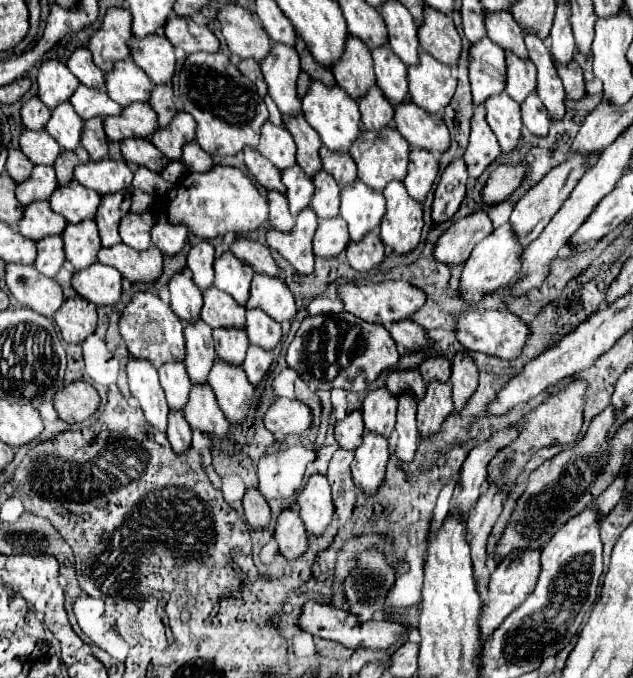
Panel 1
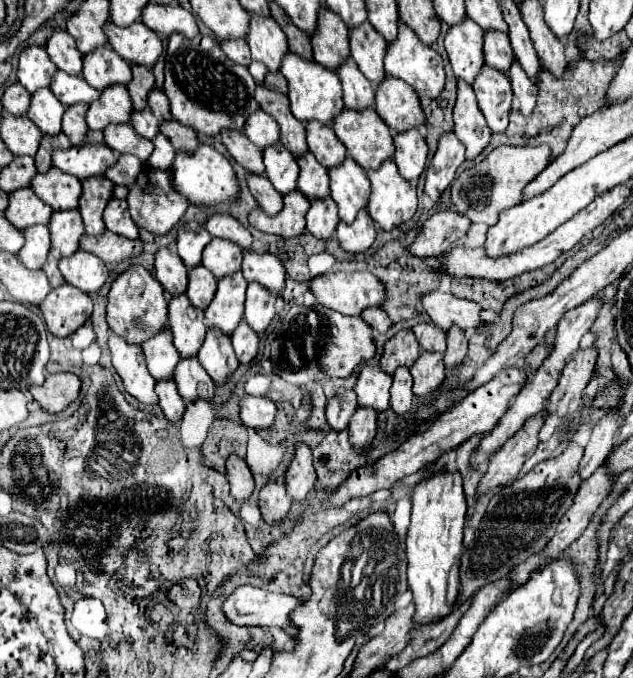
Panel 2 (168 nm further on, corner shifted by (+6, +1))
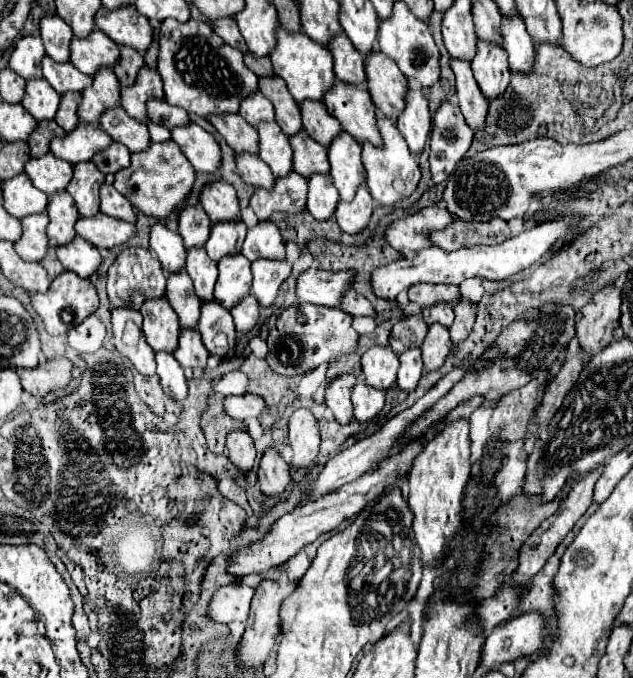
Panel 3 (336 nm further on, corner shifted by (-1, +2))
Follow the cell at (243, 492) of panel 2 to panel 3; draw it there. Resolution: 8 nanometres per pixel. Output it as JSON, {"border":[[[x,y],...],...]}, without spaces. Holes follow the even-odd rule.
{"border":[[[244,430],[230,432],[226,438],[226,448],[228,448],[228,458],[238,470],[248,472],[254,466],[256,450],[254,450],[254,442],[248,432]]]}

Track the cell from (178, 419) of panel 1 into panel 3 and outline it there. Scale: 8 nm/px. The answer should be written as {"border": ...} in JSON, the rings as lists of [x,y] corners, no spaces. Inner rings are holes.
{"border":[[[158,352],[156,364],[158,364],[156,374],[160,376],[160,384],[162,384],[164,392],[174,400],[184,400],[188,394],[188,386],[186,386],[184,370],[182,370],[182,366],[178,366],[176,358],[172,354]]]}

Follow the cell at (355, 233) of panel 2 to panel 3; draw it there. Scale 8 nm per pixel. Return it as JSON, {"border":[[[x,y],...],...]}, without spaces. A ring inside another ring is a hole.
{"border":[[[366,184],[358,186],[356,196],[352,202],[340,202],[336,206],[336,220],[338,226],[348,232],[348,234],[356,234],[362,228],[366,228],[366,224],[370,222],[374,210],[374,200],[370,198],[370,192],[366,190]]]}

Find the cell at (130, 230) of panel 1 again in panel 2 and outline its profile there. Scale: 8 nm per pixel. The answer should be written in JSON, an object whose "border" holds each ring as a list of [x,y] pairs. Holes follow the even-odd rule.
{"border":[[[111,199],[103,213],[105,225],[109,231],[115,231],[117,235],[123,235],[127,239],[139,239],[139,229],[135,227],[135,221],[131,215],[127,215],[127,201]]]}

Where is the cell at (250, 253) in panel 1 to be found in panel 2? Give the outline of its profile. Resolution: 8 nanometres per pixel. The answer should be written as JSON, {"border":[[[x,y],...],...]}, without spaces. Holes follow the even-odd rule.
{"border":[[[213,215],[207,219],[207,231],[213,237],[221,237],[227,241],[237,243],[243,251],[251,251],[253,249],[253,237],[249,233],[249,229],[245,229],[237,219],[233,219],[231,215]]]}

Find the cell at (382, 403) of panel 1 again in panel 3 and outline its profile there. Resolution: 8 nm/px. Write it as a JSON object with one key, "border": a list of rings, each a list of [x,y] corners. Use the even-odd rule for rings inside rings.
{"border":[[[372,346],[362,356],[362,374],[368,386],[388,390],[396,382],[398,356],[390,346]]]}

